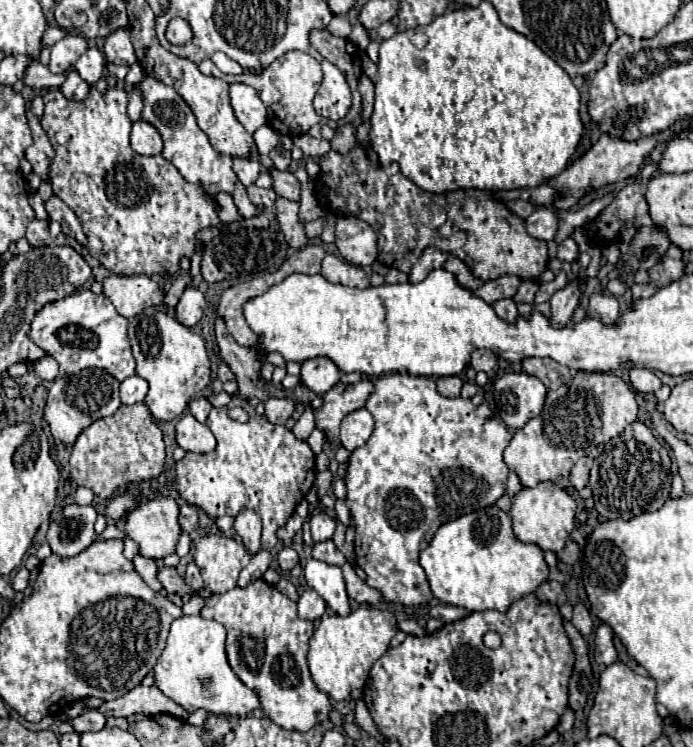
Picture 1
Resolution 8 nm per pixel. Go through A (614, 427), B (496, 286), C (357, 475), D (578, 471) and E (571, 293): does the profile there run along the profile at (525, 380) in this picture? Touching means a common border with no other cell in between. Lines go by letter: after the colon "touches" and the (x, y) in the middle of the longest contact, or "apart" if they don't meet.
A: touches (534, 415)
B: apart
C: touches (504, 422)
D: apart
E: apart

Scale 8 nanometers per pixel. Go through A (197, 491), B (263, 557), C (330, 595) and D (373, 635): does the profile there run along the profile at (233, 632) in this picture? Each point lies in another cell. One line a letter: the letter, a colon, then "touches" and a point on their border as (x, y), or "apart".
A: apart
B: touches (250, 582)
C: apart
D: touches (309, 668)

